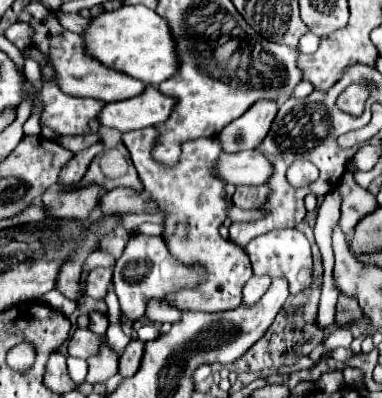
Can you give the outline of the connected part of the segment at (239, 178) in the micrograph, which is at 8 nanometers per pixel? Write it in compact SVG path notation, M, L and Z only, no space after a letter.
M246 150L238 154L222 154L218 158L218 176L236 186L256 186L270 178L272 164L258 150Z

